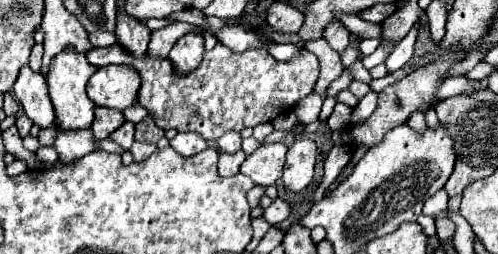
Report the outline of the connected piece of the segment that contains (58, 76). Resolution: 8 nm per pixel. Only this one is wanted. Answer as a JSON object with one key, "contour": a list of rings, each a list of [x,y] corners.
{"contour":[[[65,48],[59,52],[49,66],[47,72],[47,84],[49,84],[49,96],[55,108],[57,124],[65,130],[79,130],[79,128],[89,128],[93,124],[93,110],[95,104],[87,98],[85,94],[85,84],[91,78],[91,74],[97,70],[97,66],[89,64],[85,52],[77,52],[75,48]]]}

